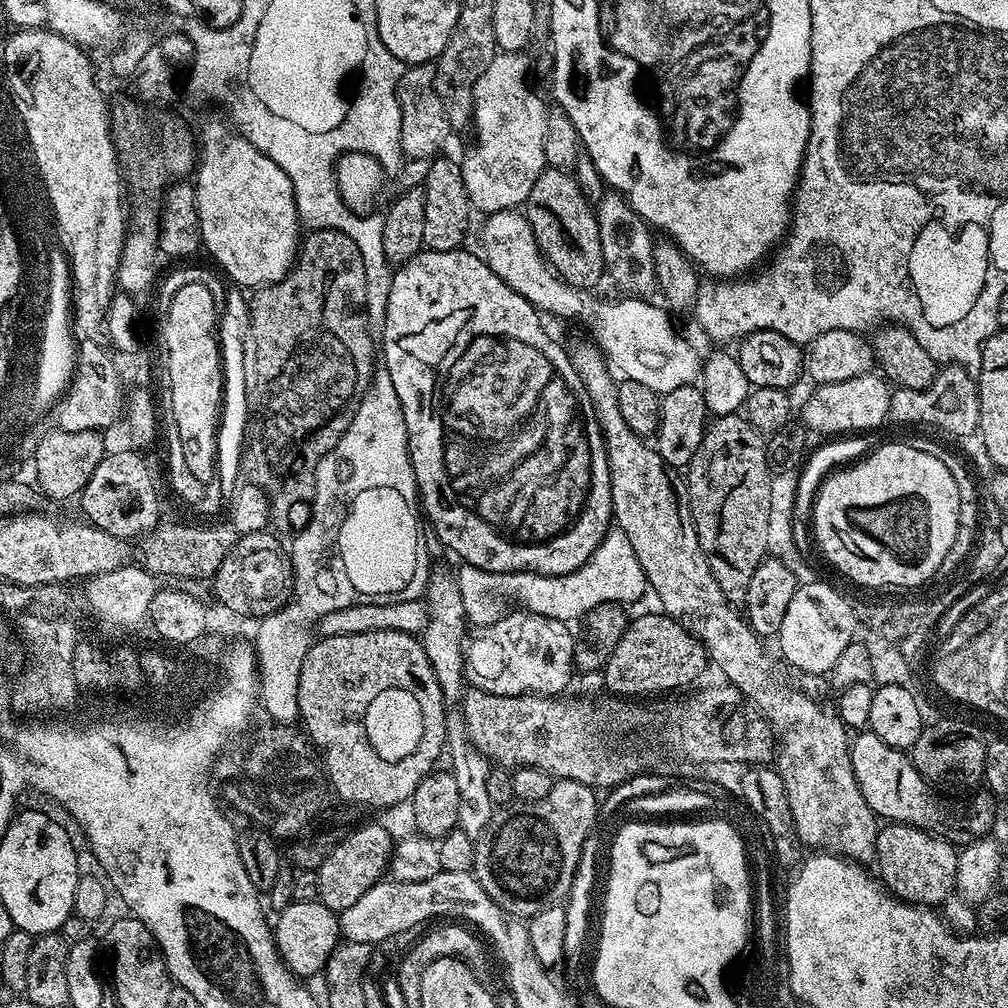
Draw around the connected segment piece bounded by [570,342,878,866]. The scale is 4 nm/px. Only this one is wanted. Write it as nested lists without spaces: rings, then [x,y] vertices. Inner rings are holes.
[[[593,343],[571,345],[570,355],[572,357],[572,365],[574,370],[578,370],[578,374],[582,378],[582,382],[586,386],[586,390],[592,399],[592,405],[596,407],[596,417],[600,423],[600,429],[604,435],[604,445],[608,451],[608,465],[610,466],[610,486],[612,487],[612,515],[614,517],[615,527],[621,528],[625,532],[626,537],[629,538],[630,543],[634,546],[634,552],[638,556],[638,562],[641,563],[642,570],[645,571],[645,578],[647,580],[647,587],[652,592],[656,591],[656,596],[660,599],[659,607],[662,609],[663,615],[669,616],[674,622],[679,624],[687,630],[691,636],[695,636],[701,644],[704,645],[704,650],[709,661],[716,663],[716,668],[720,672],[724,672],[724,676],[729,685],[735,688],[741,697],[747,698],[754,705],[757,712],[768,721],[773,733],[778,737],[778,747],[774,752],[774,767],[780,773],[782,782],[786,786],[786,798],[790,802],[790,814],[794,818],[794,826],[796,827],[796,837],[801,845],[807,846],[809,849],[819,850],[821,852],[830,852],[833,856],[843,856],[845,860],[854,860],[857,864],[865,866],[871,865],[877,859],[876,855],[876,834],[878,831],[878,817],[876,817],[870,810],[870,806],[866,806],[866,798],[862,798],[862,794],[858,790],[858,782],[854,778],[854,770],[852,769],[852,754],[850,751],[850,736],[843,724],[836,722],[832,725],[832,720],[819,708],[821,706],[815,699],[804,696],[802,692],[796,690],[791,683],[782,681],[776,677],[776,668],[772,665],[772,660],[768,657],[768,652],[764,649],[765,641],[756,635],[756,631],[748,625],[747,619],[739,611],[736,612],[731,608],[730,598],[726,594],[722,594],[722,590],[718,586],[718,582],[714,578],[714,574],[710,570],[710,566],[706,562],[706,554],[702,550],[702,546],[698,542],[698,534],[696,527],[692,524],[692,512],[687,506],[687,503],[676,493],[676,488],[672,485],[673,473],[670,471],[664,459],[656,451],[655,447],[645,437],[634,434],[634,430],[630,430],[630,426],[626,426],[626,418],[622,418],[622,410],[618,410],[618,390],[616,389],[617,381],[612,380],[613,373],[610,371],[609,361],[604,354]]]

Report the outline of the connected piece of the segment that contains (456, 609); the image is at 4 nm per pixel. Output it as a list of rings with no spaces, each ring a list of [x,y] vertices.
[[[435,571],[431,573],[424,601],[428,607],[427,626],[420,636],[423,649],[438,678],[439,689],[442,690],[445,709],[445,743],[448,755],[450,754],[450,771],[458,785],[458,814],[457,827],[476,839],[483,829],[489,824],[489,820],[495,812],[490,794],[486,789],[486,778],[489,776],[491,763],[483,755],[478,753],[469,742],[468,732],[465,730],[464,714],[459,708],[463,701],[463,693],[466,688],[466,665],[464,662],[463,645],[466,640],[466,628],[468,621],[462,603],[462,594],[458,581],[453,575],[446,572]]]

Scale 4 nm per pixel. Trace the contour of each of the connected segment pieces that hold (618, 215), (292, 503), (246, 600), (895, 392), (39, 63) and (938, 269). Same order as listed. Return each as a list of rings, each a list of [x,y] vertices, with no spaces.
[[[611,190],[594,208],[598,222],[599,242],[602,245],[602,256],[607,277],[632,298],[648,298],[655,293],[653,246],[654,236],[649,225],[632,209],[623,195]]]
[[[318,228],[309,231],[301,239],[300,250],[296,253],[296,262],[290,271],[273,284],[266,284],[263,288],[255,289],[252,296],[246,300],[248,310],[247,335],[251,338],[246,344],[245,358],[245,392],[246,402],[248,403],[248,421],[246,430],[248,430],[249,440],[244,444],[244,454],[242,457],[242,472],[246,477],[247,483],[254,488],[260,488],[264,495],[268,497],[268,505],[272,507],[273,525],[277,524],[280,528],[292,528],[299,530],[308,525],[308,520],[312,516],[312,503],[316,497],[316,467],[318,462],[346,434],[350,422],[354,422],[354,414],[358,406],[364,401],[364,395],[368,393],[372,386],[372,377],[378,367],[378,344],[374,339],[374,333],[368,325],[368,312],[366,310],[366,266],[362,262],[362,254],[358,246],[354,246],[354,238],[342,234],[338,230],[329,228]]]
[[[265,530],[239,535],[235,546],[212,577],[215,601],[247,619],[275,615],[287,605],[292,596],[294,573],[291,561],[285,551],[283,554],[279,540],[270,533],[271,531]]]
[[[958,364],[941,367],[934,382],[930,382],[926,390],[893,387],[888,398],[888,414],[891,423],[929,424],[952,436],[968,436],[971,432],[973,435],[980,426],[980,389],[977,377]]]
[[[21,28],[19,30],[13,31],[13,36],[9,38],[8,45],[4,48],[4,71],[3,75],[7,79],[7,84],[9,90],[12,92],[12,98],[17,106],[17,112],[22,118],[22,122],[25,123],[25,128],[28,131],[29,142],[32,146],[33,157],[37,160],[37,166],[40,170],[40,176],[43,180],[43,191],[46,193],[46,200],[50,205],[51,215],[54,217],[55,227],[58,229],[59,239],[62,241],[64,239],[64,243],[62,243],[62,248],[64,252],[67,253],[67,259],[70,265],[70,280],[74,285],[74,324],[77,329],[80,328],[85,337],[91,338],[96,341],[103,341],[106,336],[106,325],[108,323],[108,308],[111,306],[111,300],[114,299],[116,294],[118,293],[118,285],[116,283],[116,275],[118,274],[118,268],[120,266],[120,259],[122,258],[122,250],[124,249],[124,237],[126,235],[126,223],[124,224],[124,204],[120,201],[120,172],[122,176],[122,165],[116,155],[116,143],[112,141],[112,121],[110,119],[110,104],[107,104],[104,101],[104,92],[102,89],[96,85],[96,76],[92,73],[92,64],[88,61],[89,53],[85,51],[85,49],[81,48],[79,44],[75,44],[73,40],[67,40],[65,36],[59,36],[56,32],[50,32],[46,28]]]
[[[940,216],[936,226],[928,228],[912,244],[910,254],[908,254],[908,272],[910,272],[910,278],[916,288],[916,292],[914,292],[916,302],[924,304],[924,308],[918,308],[920,312],[916,312],[916,314],[922,316],[922,322],[930,330],[952,330],[952,328],[958,328],[962,322],[976,322],[976,308],[968,308],[968,304],[976,296],[978,286],[982,282],[982,274],[984,274],[984,236],[978,228],[970,226],[962,234],[950,236],[950,218]]]

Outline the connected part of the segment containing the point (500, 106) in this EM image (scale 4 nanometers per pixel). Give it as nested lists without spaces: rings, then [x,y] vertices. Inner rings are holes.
[[[501,52],[482,70],[478,82],[474,86],[474,106],[472,107],[472,124],[476,128],[476,145],[462,156],[460,169],[466,182],[466,194],[477,213],[491,214],[516,210],[527,201],[530,190],[534,190],[534,182],[544,172],[544,151],[542,142],[546,142],[544,123],[548,112],[542,101],[536,97],[534,89],[528,85],[530,76],[530,60],[524,52]]]

